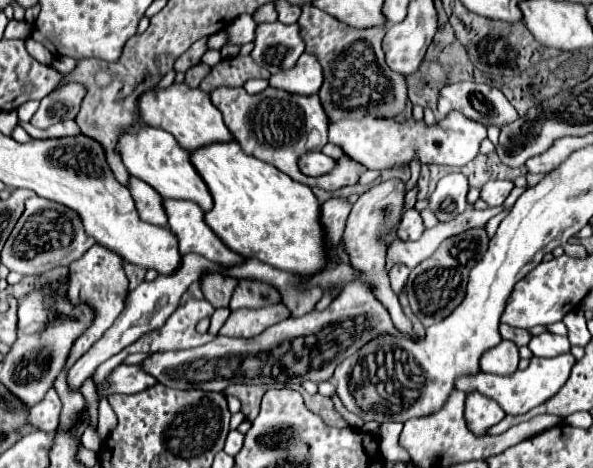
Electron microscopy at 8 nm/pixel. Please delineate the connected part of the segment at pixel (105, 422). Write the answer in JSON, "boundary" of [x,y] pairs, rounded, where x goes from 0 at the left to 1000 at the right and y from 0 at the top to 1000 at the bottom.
{"boundary":[[[172,853],[165,872],[165,910],[164,921],[172,940],[177,940],[197,910],[197,889],[185,868],[180,853]]]}

